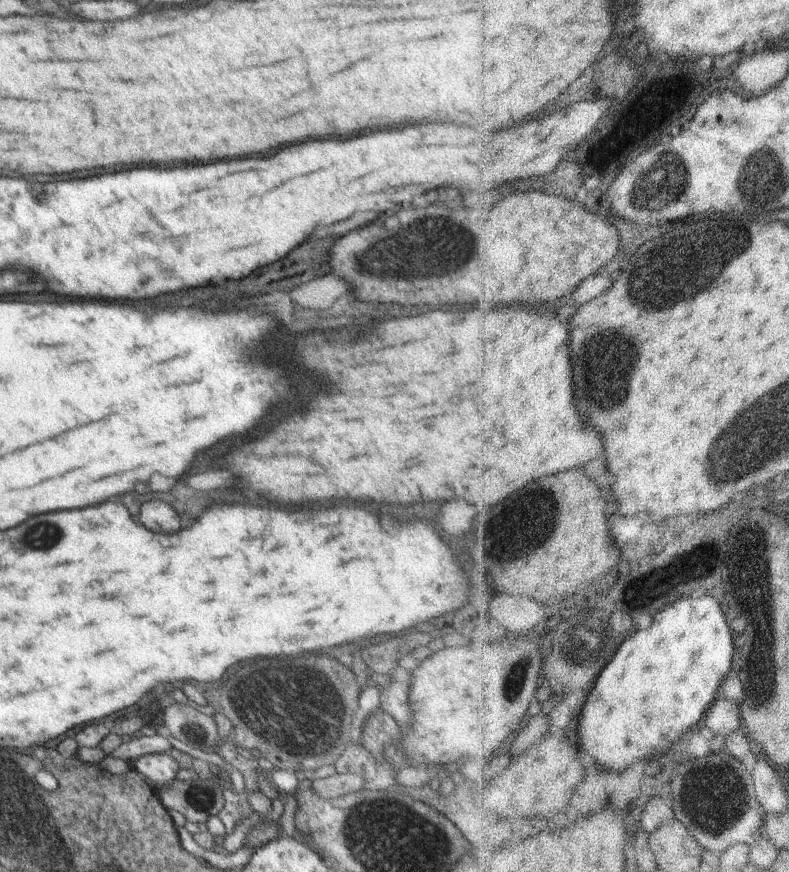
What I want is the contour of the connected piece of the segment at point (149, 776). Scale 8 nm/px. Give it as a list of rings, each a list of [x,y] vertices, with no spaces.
[[[157,753],[142,756],[131,763],[138,773],[155,785],[164,785],[174,781],[180,766],[170,753]]]

